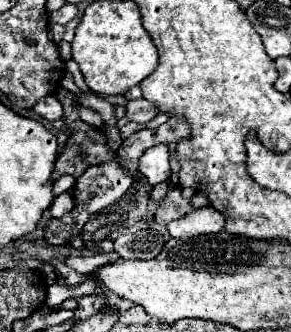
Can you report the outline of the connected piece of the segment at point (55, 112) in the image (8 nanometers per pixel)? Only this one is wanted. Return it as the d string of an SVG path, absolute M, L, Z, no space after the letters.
M53 94L41 98L41 100L33 106L33 110L35 110L41 118L45 118L45 120L61 120L61 118L63 118L61 102L59 102Z

